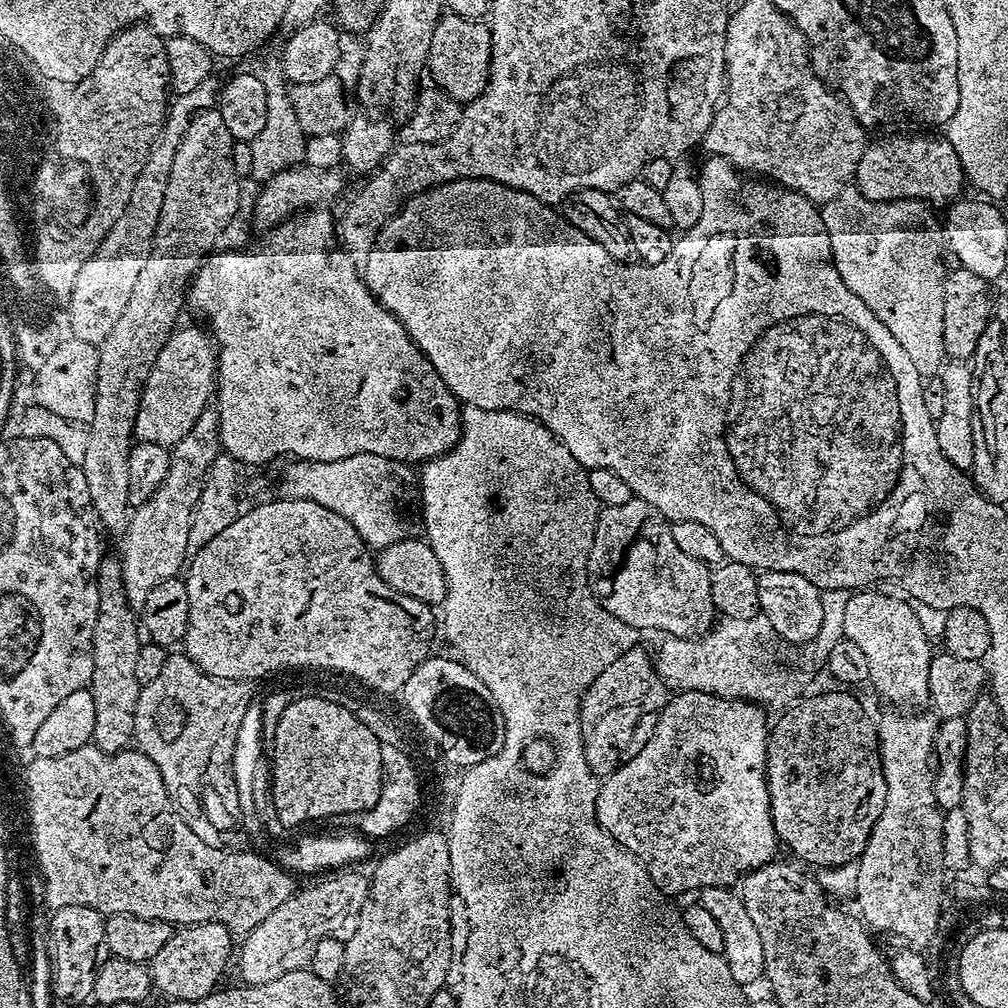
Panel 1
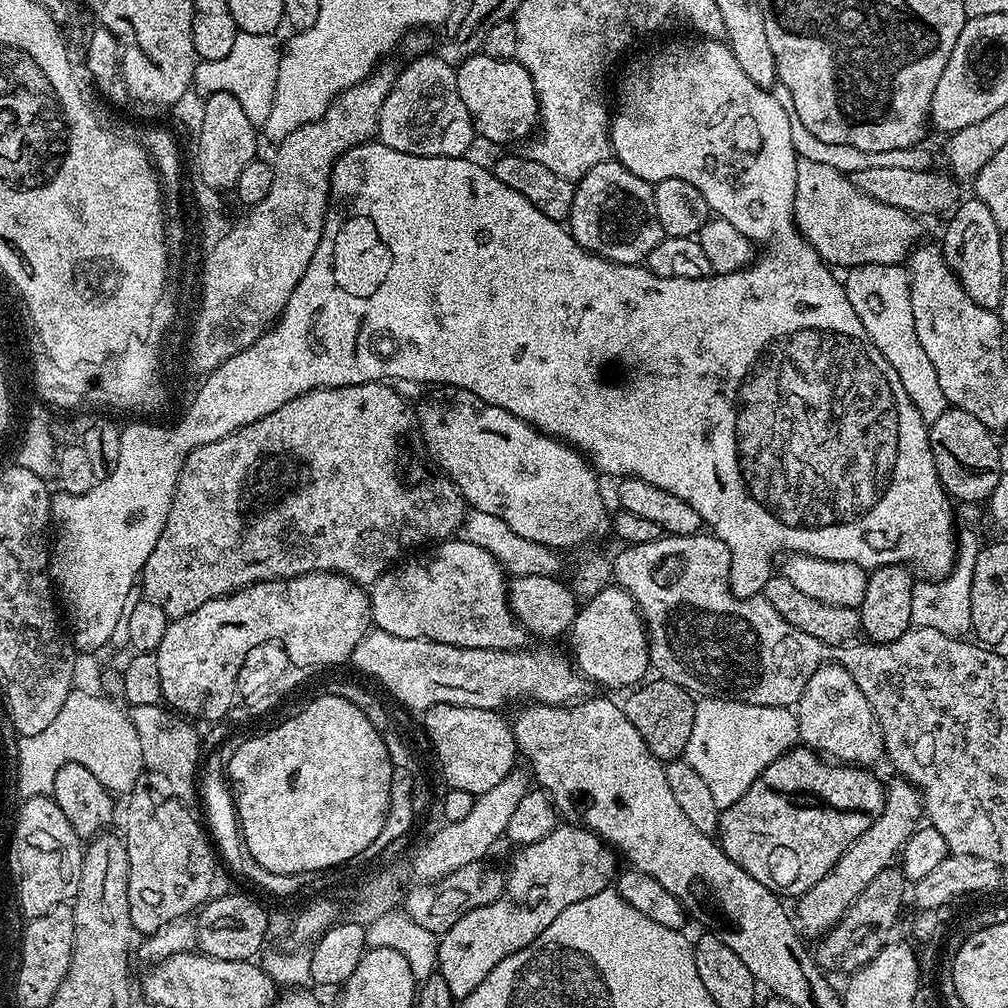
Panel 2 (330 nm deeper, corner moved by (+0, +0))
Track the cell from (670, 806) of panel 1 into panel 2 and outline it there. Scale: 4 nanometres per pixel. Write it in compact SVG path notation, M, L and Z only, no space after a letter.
M575 824L558 826L550 834L546 834L542 842L523 845L517 852L520 853L513 858L512 869L507 869L503 894L493 904L462 914L462 918L458 918L458 922L454 922L454 926L450 926L450 930L439 937L438 973L446 978L446 986L450 986L452 999L457 1002L466 999L482 982L482 978L486 978L486 974L490 974L490 970L494 970L494 966L502 962L502 958L537 940L542 930L546 930L546 926L550 926L550 922L554 922L554 918L558 918L558 914L562 914L566 906L574 906L574 902L582 902L594 894L609 891L618 875L617 853L599 836Z

